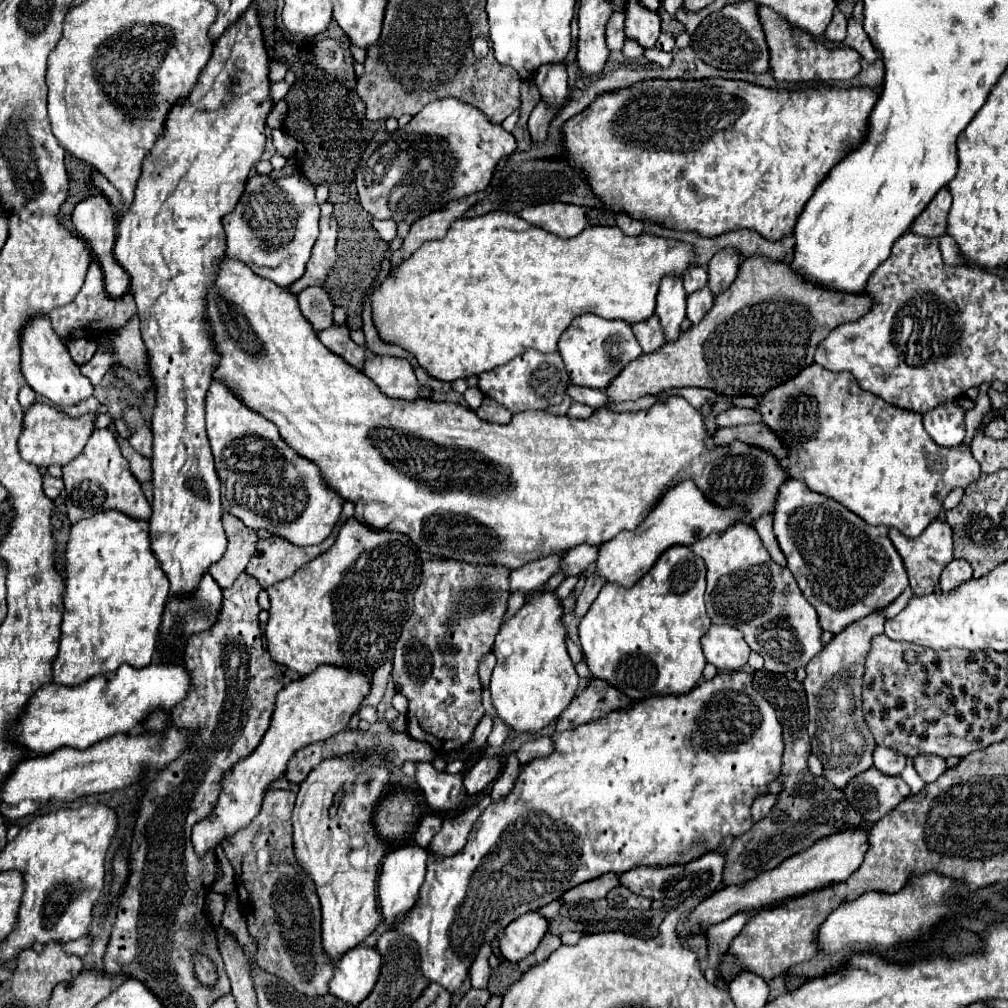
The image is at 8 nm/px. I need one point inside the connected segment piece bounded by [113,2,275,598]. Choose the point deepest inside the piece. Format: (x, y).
(170, 240)

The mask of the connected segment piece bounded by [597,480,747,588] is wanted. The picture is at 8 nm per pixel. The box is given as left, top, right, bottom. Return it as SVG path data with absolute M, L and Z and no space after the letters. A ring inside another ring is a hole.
M693 480L679 482L659 498L659 502L653 506L653 510L643 520L643 524L639 524L637 530L621 532L619 536L615 536L615 540L609 540L607 544L601 546L597 558L597 572L607 582L617 582L621 586L631 588L643 574L651 570L651 566L667 548L691 546L695 540L705 538L711 532L725 532L729 526L741 522L745 514L747 512L743 506L721 508L709 502ZM695 530L697 530L697 538L695 538Z

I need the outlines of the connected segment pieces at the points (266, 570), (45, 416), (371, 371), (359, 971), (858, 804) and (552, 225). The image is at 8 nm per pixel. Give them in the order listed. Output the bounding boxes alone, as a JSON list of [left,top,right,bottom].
[[247,526,339,590],[19,404,105,466],[363,356,431,402],[329,946,381,1004],[845,768,911,824],[519,204,587,238]]

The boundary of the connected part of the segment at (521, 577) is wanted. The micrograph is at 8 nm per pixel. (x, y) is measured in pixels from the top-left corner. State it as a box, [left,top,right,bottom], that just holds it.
[509,552,565,594]

